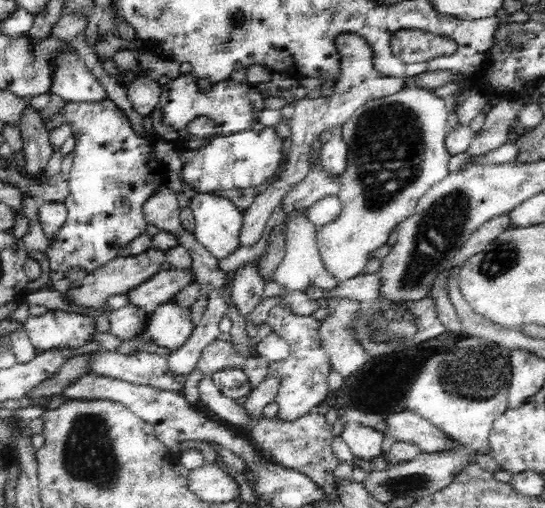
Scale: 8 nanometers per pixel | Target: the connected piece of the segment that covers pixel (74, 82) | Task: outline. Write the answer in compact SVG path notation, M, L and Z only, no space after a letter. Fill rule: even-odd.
M74 48L70 52L58 54L54 66L54 80L49 92L58 95L66 103L86 102L98 104L108 99L105 88L88 71L80 53Z

